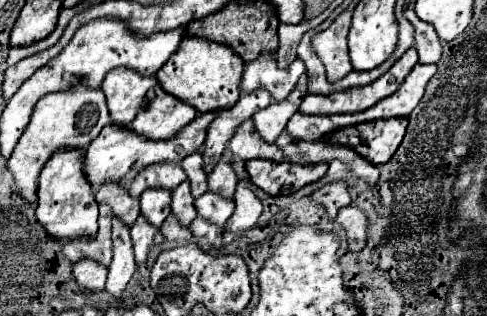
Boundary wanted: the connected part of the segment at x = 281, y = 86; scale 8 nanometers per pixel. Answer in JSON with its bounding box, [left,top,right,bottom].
[240,54,304,102]

